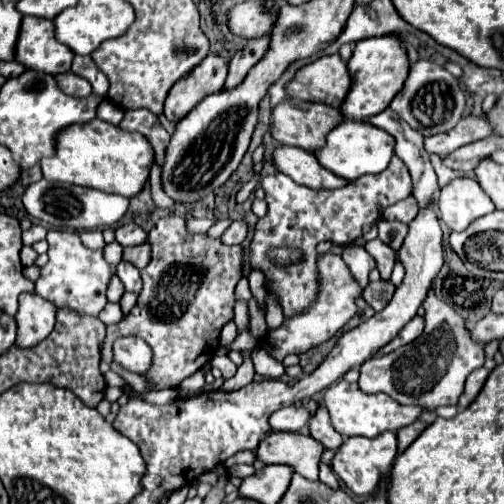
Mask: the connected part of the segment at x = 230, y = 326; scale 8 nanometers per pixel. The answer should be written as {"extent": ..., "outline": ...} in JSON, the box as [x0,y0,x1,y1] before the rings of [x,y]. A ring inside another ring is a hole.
{"extent":[220,322,237,346],"outline":[[[228,322],[222,329],[220,334],[220,345],[228,346],[237,335],[237,327],[234,322]]]}

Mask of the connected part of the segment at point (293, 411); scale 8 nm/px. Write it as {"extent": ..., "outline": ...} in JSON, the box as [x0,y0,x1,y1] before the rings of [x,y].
{"extent":[270,405,310,431],"outline":[[[292,405],[274,411],[274,415],[270,415],[270,427],[272,431],[298,431],[308,423],[308,419],[310,419],[310,411],[306,407]]]}

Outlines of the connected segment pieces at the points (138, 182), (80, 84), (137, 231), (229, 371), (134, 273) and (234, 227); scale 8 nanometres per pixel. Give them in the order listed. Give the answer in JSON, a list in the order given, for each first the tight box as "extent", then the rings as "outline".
[{"extent":[40,119,154,199],"outline":[[[92,119],[90,123],[74,123],[62,129],[56,135],[56,155],[42,159],[40,163],[44,177],[50,181],[66,181],[130,199],[138,195],[148,181],[152,161],[154,149],[144,135],[124,131],[102,119]]]},{"extent":[56,73,92,97],"outline":[[[62,73],[62,75],[56,77],[56,81],[58,81],[58,87],[70,97],[86,97],[86,95],[92,93],[92,85],[78,75]]]},{"extent":[116,223,146,247],"outline":[[[126,223],[126,225],[120,225],[116,229],[116,241],[122,245],[122,247],[132,247],[132,245],[138,245],[138,243],[144,243],[146,241],[146,231],[136,225],[136,223]]]},{"extent":[212,355,238,379],"outline":[[[228,355],[214,357],[214,359],[212,359],[212,365],[214,365],[214,367],[218,367],[218,369],[222,371],[222,377],[224,377],[224,379],[234,377],[234,373],[236,373],[236,369],[238,369],[238,367],[228,359]]]},{"extent":[116,261,142,293],"outline":[[[120,261],[118,267],[116,267],[116,275],[120,277],[120,281],[124,283],[126,291],[134,291],[134,293],[140,293],[142,289],[142,279],[140,279],[140,271],[132,265],[132,263],[126,263],[126,261]]]},{"extent":[220,219,248,245],"outline":[[[240,219],[240,221],[232,221],[232,225],[222,233],[220,241],[226,245],[240,245],[246,239],[248,233],[248,225]]]}]

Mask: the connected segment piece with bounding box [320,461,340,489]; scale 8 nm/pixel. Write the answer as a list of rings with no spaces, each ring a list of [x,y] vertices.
[[[324,461],[320,463],[320,481],[322,481],[322,483],[326,483],[328,487],[332,487],[332,489],[340,487],[340,485],[338,485],[338,477],[332,473],[332,469],[330,469]]]

